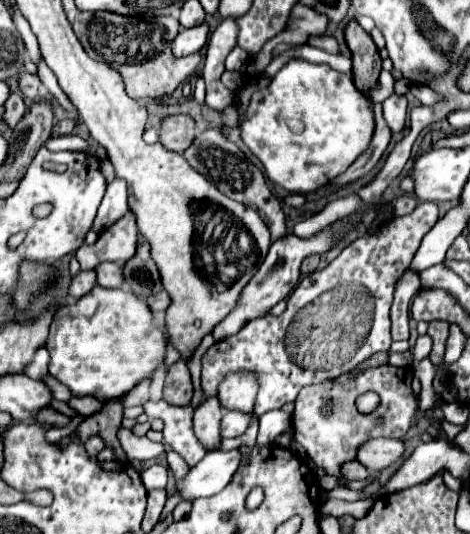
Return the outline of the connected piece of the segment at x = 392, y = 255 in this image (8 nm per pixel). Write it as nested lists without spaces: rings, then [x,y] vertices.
[[[422,201],[410,215],[384,223],[376,235],[366,233],[350,243],[328,267],[304,275],[288,295],[288,307],[282,315],[254,319],[236,335],[214,343],[202,357],[202,399],[218,397],[218,385],[228,373],[250,371],[258,381],[253,412],[259,417],[294,401],[302,387],[334,379],[374,353],[387,353],[391,365],[410,367],[410,351],[401,354],[390,350],[388,313],[400,275],[404,275],[422,237],[436,221],[436,203]]]

